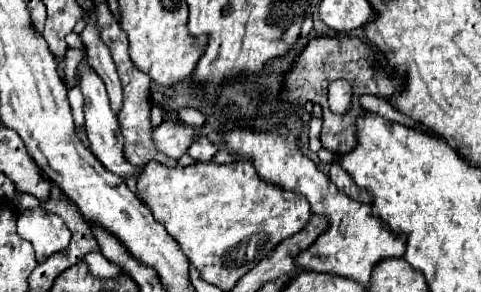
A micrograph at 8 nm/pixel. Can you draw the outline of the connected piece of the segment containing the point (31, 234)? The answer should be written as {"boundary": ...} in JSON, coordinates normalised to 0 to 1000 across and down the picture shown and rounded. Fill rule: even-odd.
{"boundary":[[[87,705],[42,719],[37,808],[67,829],[79,897],[91,897],[91,884],[133,856],[146,836],[146,788],[133,774],[129,747],[96,726]]]}

